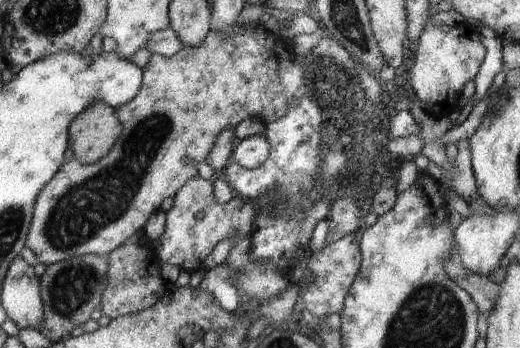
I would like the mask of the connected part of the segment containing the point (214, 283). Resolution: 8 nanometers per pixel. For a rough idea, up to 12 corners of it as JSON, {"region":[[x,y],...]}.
{"region":[[224,265],[207,271],[198,289],[212,294],[230,313],[241,303],[233,271]]}

